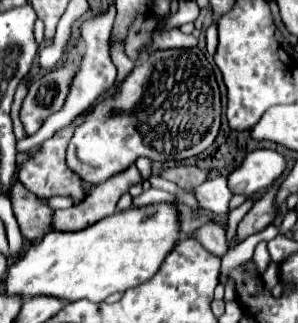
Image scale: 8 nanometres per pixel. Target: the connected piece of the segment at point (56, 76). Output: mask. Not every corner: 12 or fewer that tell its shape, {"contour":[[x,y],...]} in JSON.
{"contour":[[74,66],[42,76],[28,88],[20,114],[36,134],[52,112],[64,106]]}

